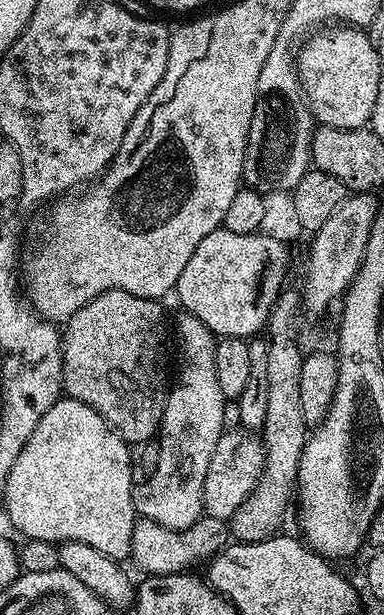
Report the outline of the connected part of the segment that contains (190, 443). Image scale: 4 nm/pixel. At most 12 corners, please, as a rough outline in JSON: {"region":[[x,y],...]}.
{"region":[[182,313],[160,458],[134,493],[142,518],[186,530],[204,515],[225,433],[217,338]]}

